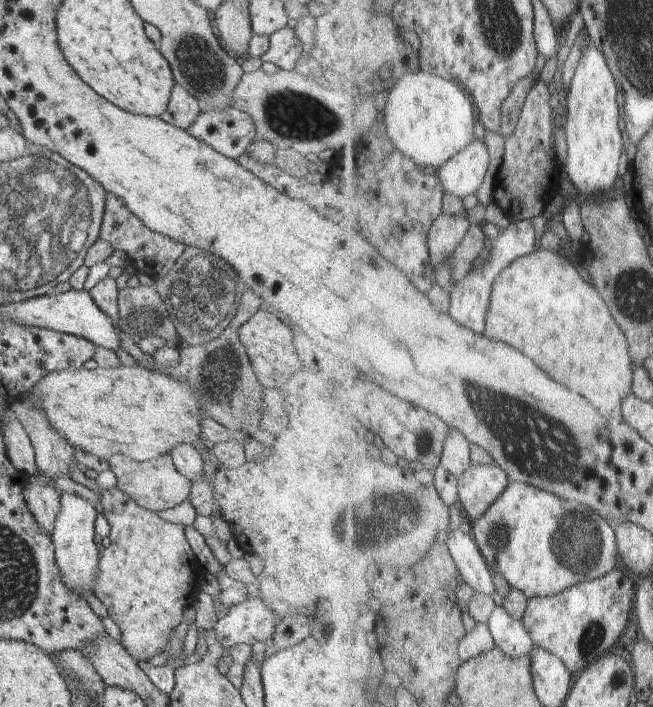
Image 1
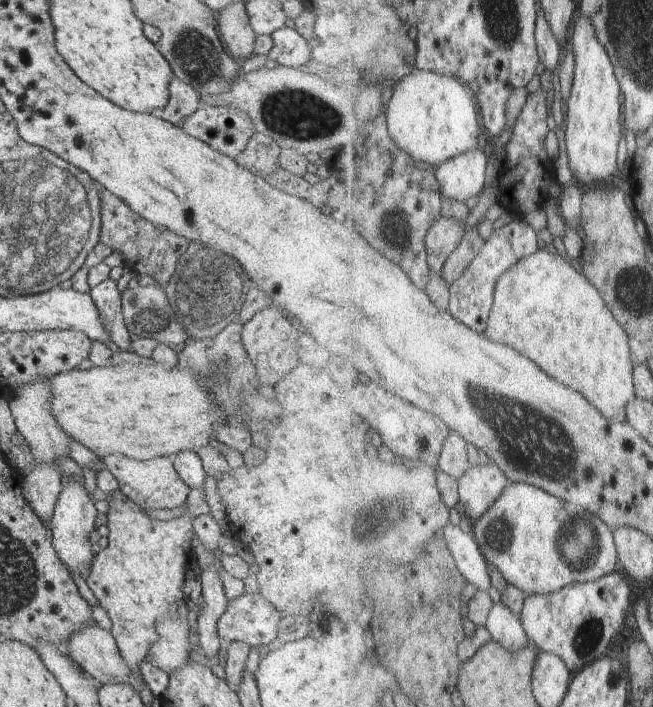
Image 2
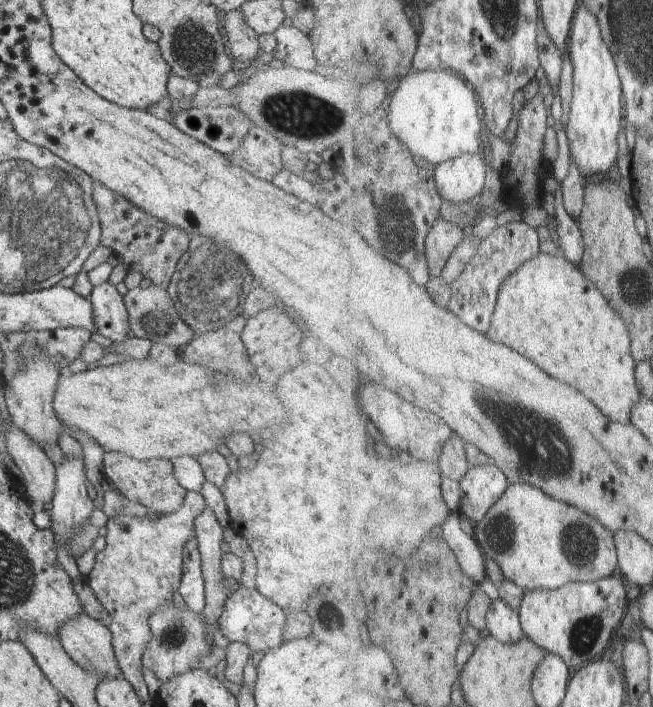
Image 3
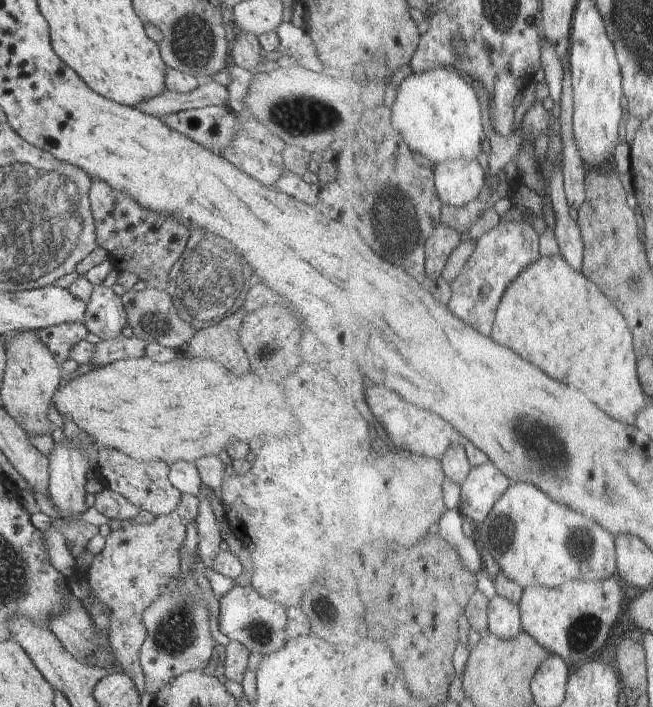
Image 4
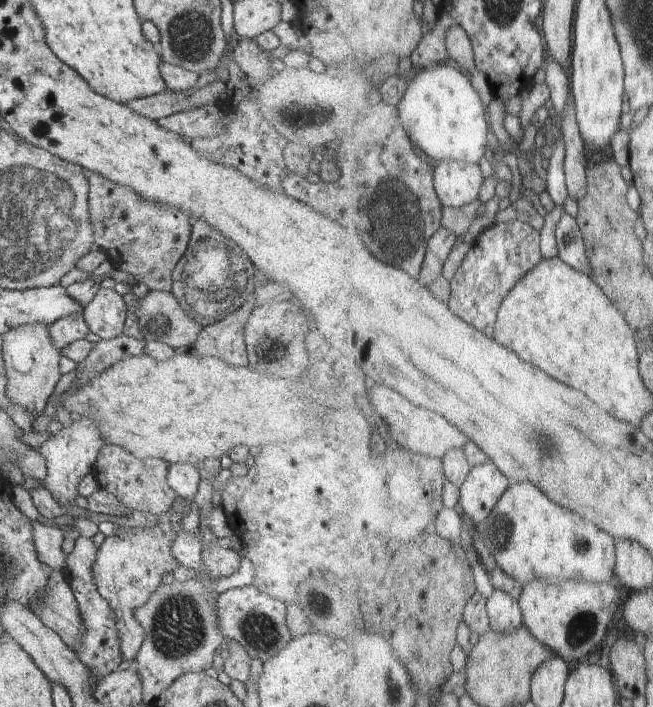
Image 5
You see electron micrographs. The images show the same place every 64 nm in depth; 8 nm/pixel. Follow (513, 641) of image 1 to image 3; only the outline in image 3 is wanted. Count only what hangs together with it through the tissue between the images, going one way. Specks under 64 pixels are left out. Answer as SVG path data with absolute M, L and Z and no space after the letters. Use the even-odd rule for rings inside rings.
M501 598L493 601L487 615L487 624L491 635L505 644L519 644L525 640L526 632L522 625L520 610L515 610Z

